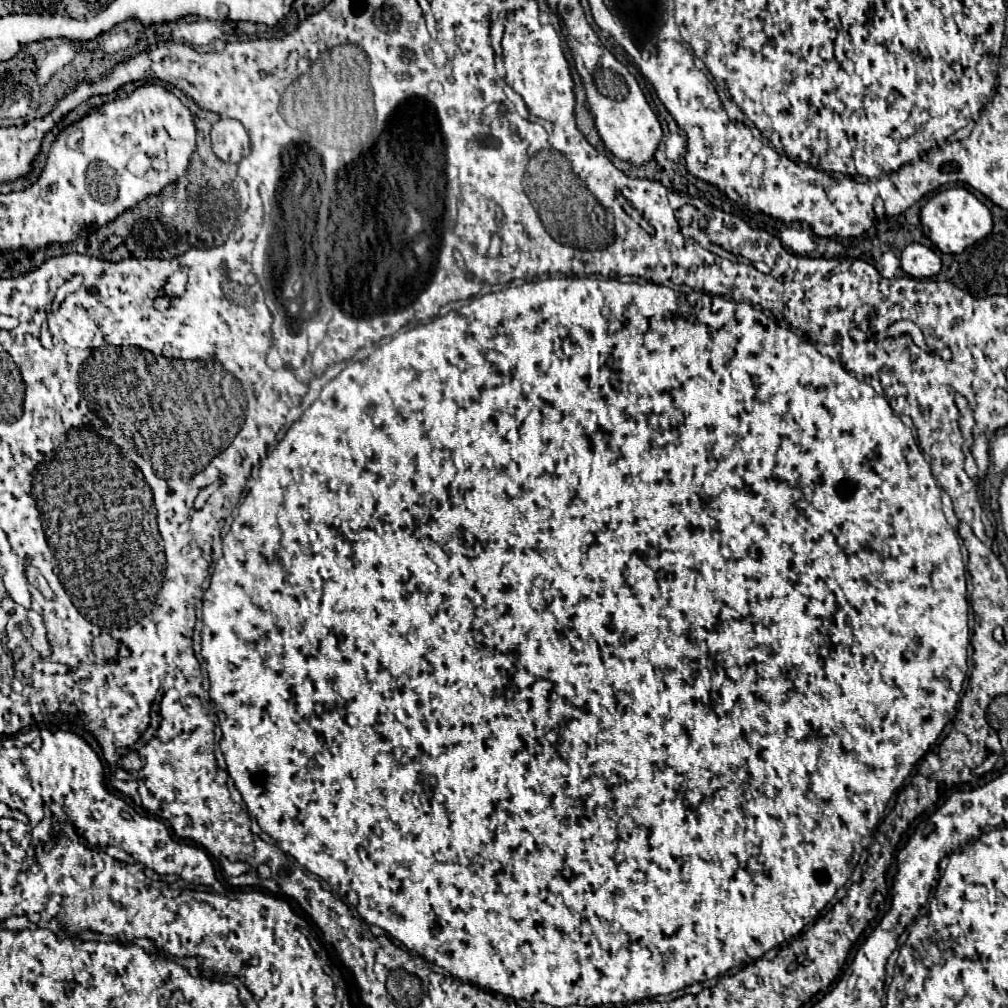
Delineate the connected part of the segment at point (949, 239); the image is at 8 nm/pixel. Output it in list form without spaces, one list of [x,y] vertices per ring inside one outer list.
[[[953,187],[933,195],[921,209],[923,233],[943,251],[943,253],[963,253],[965,247],[981,241],[993,229],[991,211],[965,187]]]

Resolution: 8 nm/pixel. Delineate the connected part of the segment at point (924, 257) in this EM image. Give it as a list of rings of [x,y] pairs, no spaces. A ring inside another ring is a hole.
[[[911,243],[901,253],[901,269],[915,279],[929,279],[939,273],[941,259],[933,249],[921,243]]]

